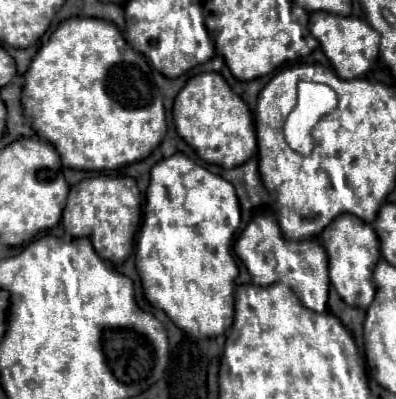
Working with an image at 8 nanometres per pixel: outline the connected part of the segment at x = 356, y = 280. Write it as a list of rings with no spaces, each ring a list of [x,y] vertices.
[[[340,214],[324,228],[320,242],[326,246],[330,260],[330,282],[334,284],[340,298],[350,306],[368,308],[376,294],[376,288],[372,284],[372,270],[380,260],[380,244],[372,226],[352,214]]]

